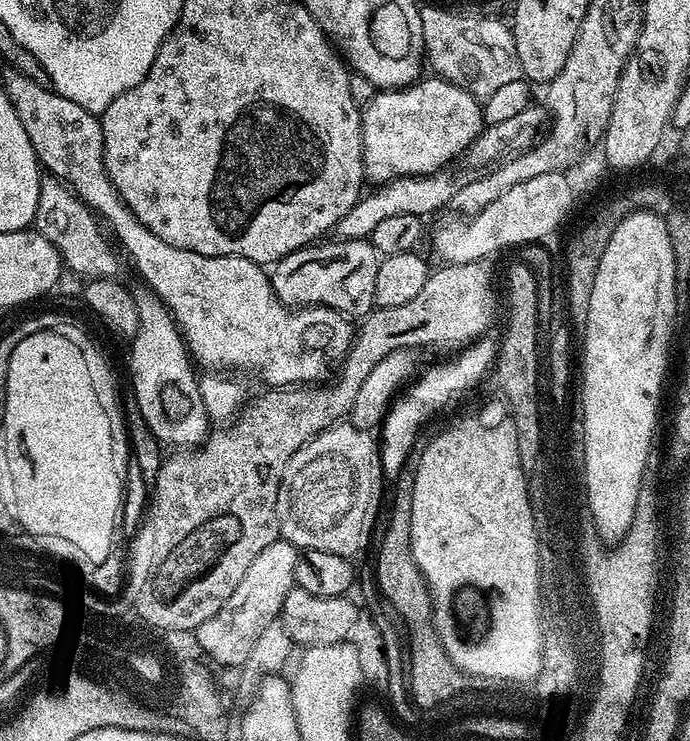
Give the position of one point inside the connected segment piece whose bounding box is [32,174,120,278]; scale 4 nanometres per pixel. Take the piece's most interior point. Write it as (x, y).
(69, 224)

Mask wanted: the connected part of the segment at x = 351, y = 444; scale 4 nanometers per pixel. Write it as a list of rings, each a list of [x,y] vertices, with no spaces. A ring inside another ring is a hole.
[[[336,422],[325,428],[323,432],[312,437],[310,443],[301,446],[294,458],[290,458],[282,474],[276,513],[280,539],[290,541],[295,548],[326,550],[326,554],[356,558],[372,532],[372,524],[368,519],[380,504],[380,449],[373,433],[371,436],[364,428],[355,428],[352,424],[344,423],[348,422]]]

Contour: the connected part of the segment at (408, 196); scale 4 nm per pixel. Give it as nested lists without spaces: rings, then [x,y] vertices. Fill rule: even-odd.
[[[531,104],[506,122],[487,125],[476,137],[475,142],[463,149],[460,155],[444,168],[425,176],[403,176],[391,180],[388,184],[373,187],[371,189],[373,192],[369,196],[368,193],[361,195],[356,205],[336,223],[335,235],[341,240],[368,240],[372,231],[385,218],[394,218],[394,214],[414,214],[428,218],[431,212],[446,207],[451,200],[455,201],[460,193],[466,190],[466,186],[470,186],[470,182],[482,179],[493,168],[510,162],[536,147],[545,124],[545,109],[541,105],[538,107],[538,104]]]

